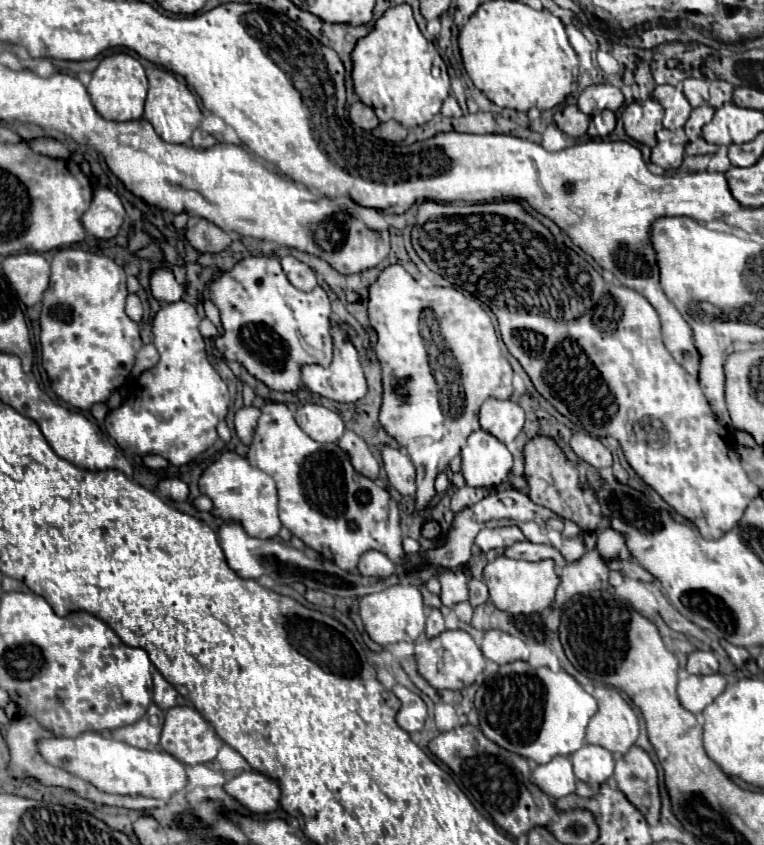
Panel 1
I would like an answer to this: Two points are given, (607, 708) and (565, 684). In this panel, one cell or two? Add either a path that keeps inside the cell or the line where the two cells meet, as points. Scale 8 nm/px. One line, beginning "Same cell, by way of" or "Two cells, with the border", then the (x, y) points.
Two cells, with the border (588, 744), (586, 742), (586, 728), (592, 716), (598, 711), (597, 700), (594, 696)

